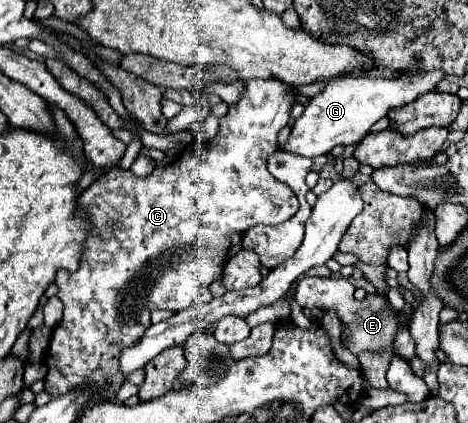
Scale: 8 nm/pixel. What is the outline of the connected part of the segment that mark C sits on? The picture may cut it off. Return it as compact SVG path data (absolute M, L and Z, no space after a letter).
M269 79L269 81L247 81L245 83L243 97L239 99L239 103L237 105L231 105L229 111L227 111L227 115L219 121L217 135L209 142L195 143L195 148L199 147L201 149L192 151L186 148L173 163L169 163L163 169L155 169L145 179L143 177L135 177L131 171L125 171L125 169L111 169L109 173L105 173L103 177L99 177L87 191L83 191L77 197L77 205L81 205L81 209L85 209L85 213L89 213L89 223L93 225L93 233L85 241L85 249L83 249L83 257L81 257L79 269L73 271L73 273L69 273L65 269L59 269L57 271L57 277L55 277L55 283L59 287L59 299L63 301L65 311L63 311L61 323L53 329L53 337L51 337L47 355L45 355L45 365L47 365L45 391L51 397L59 397L59 395L65 395L71 389L93 385L93 389L105 389L103 401L113 401L115 395L117 395L117 391L119 391L119 385L123 383L121 381L123 379L121 377L121 369L119 369L119 363L117 363L117 355L121 355L121 349L127 349L129 345L135 345L143 337L143 333L151 325L151 311L153 309L165 309L165 311L171 311L171 313L179 313L179 311L183 311L183 309L187 309L191 305L203 305L203 303L211 301L209 287L223 273L223 263L225 263L227 251L231 247L231 235L233 233L245 233L249 227L259 225L259 223L263 223L263 225L279 225L279 223L285 223L289 217L293 217L297 213L299 201L297 201L295 193L285 183L277 181L267 171L267 157L271 153L275 153L277 147L279 147L277 145L277 133L281 131L283 125L287 125L293 103L295 103L293 89L287 87L287 85L283 85L277 79Z

